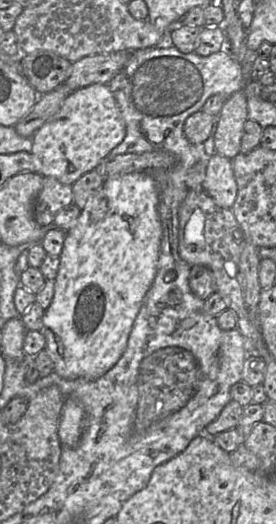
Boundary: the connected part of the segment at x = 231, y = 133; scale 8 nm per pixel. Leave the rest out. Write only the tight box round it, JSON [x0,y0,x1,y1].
[215,91,248,160]

